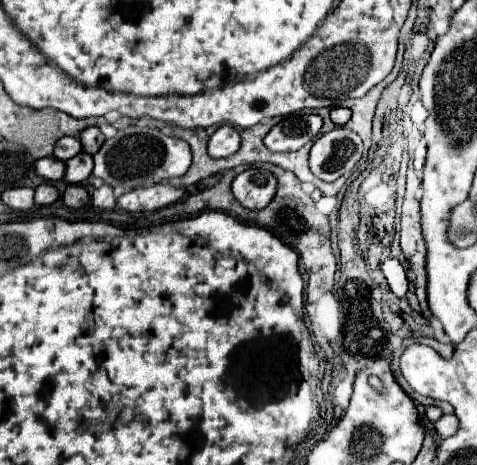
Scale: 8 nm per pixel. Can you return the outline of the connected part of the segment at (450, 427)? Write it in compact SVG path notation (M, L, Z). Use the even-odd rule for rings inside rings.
M442 415L436 423L434 423L434 427L436 427L436 431L438 431L438 435L440 437L450 437L450 435L454 435L456 433L456 427L458 427L458 419L454 417L454 415Z

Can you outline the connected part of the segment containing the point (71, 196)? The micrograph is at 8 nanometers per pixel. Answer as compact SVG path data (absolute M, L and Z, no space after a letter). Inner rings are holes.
M68 185L62 199L64 199L66 207L80 209L80 207L84 207L88 203L88 193L86 193L86 189L82 185Z

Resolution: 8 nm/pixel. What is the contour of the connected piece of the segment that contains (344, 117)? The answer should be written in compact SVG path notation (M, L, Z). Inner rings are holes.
M334 107L334 109L330 111L330 119L332 119L332 123L336 123L336 125L346 125L348 119L350 119L350 115L352 115L352 111L348 111L346 107Z

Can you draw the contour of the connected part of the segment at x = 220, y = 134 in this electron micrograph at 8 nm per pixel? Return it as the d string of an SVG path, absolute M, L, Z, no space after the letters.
M228 125L216 129L208 141L210 157L230 157L238 151L238 147L240 147L240 133Z

